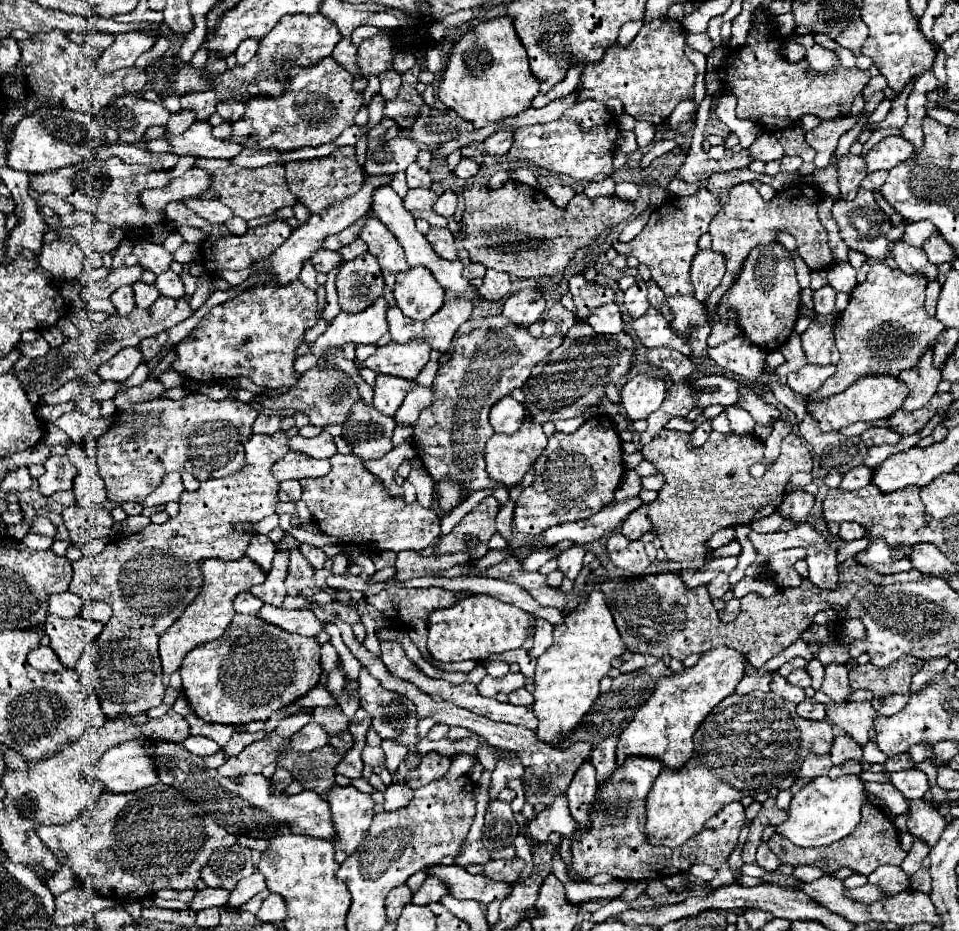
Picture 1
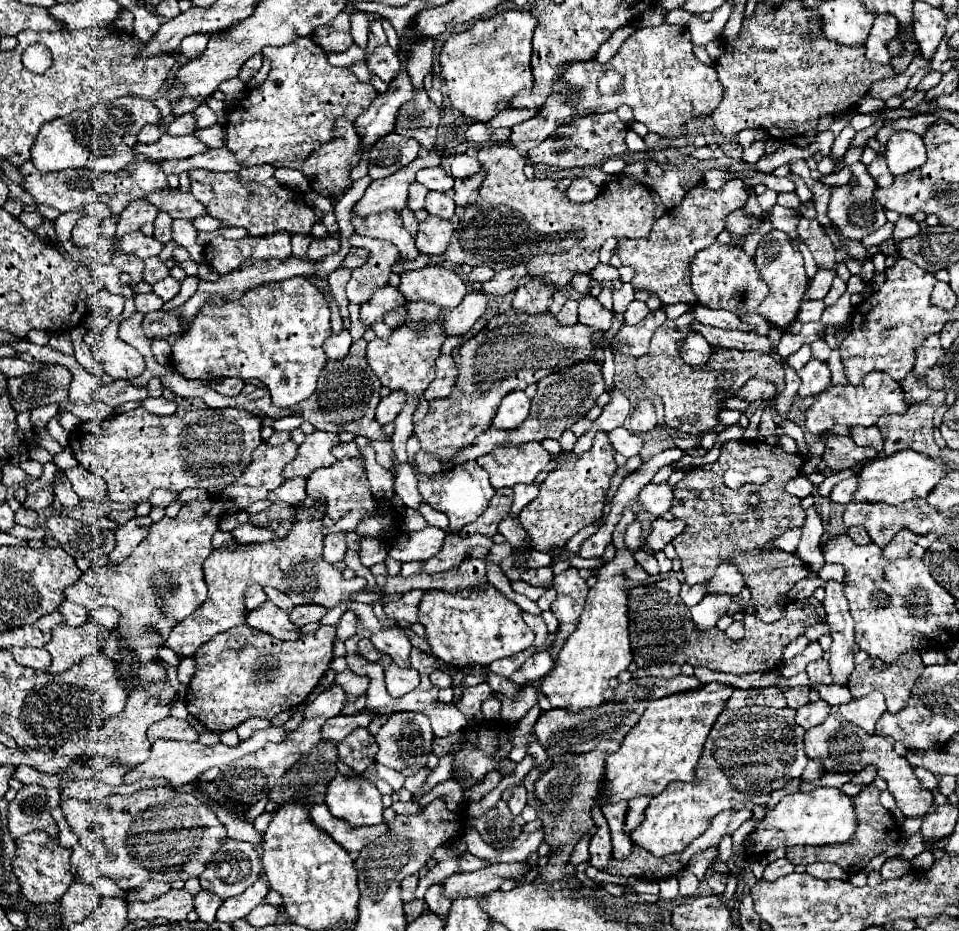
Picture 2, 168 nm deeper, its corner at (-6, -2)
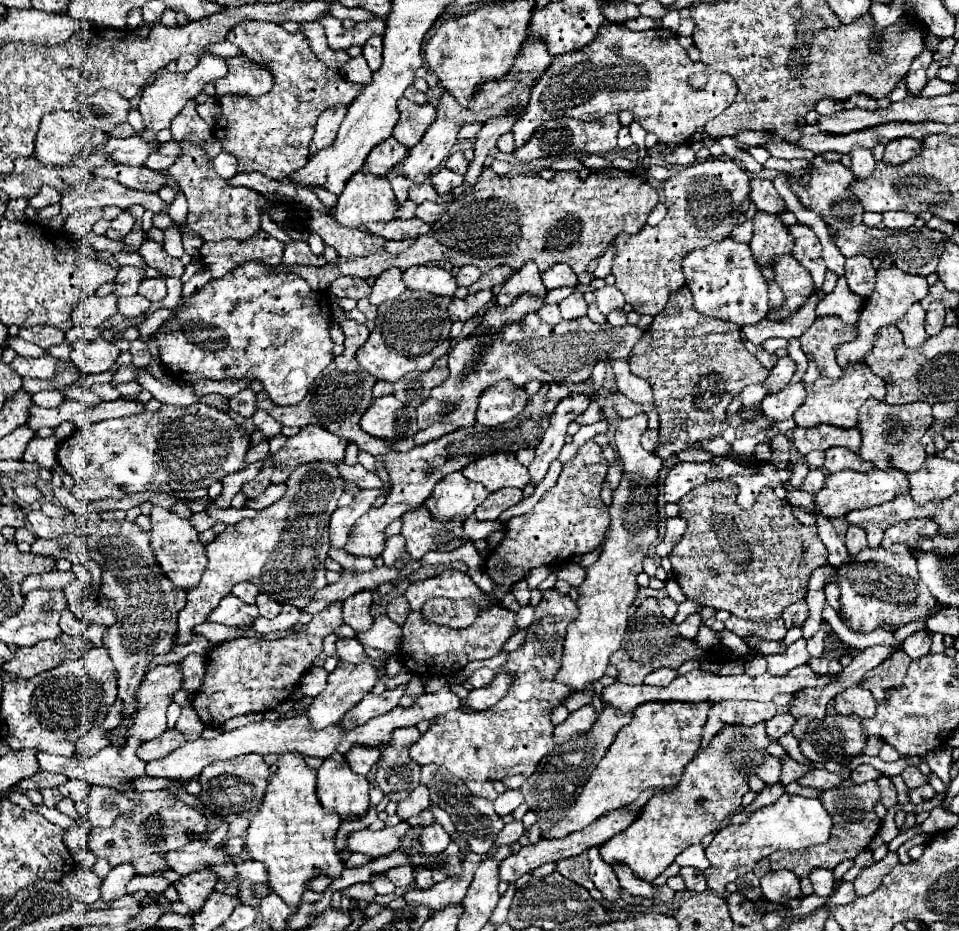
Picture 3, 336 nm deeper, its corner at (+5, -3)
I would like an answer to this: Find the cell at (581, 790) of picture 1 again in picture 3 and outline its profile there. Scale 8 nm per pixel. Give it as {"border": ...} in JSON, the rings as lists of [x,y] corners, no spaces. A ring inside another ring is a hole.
{"border":[[[592,846],[588,848],[588,858],[590,858],[590,878],[594,882],[594,886],[604,894],[606,900],[614,902],[616,898],[620,898],[620,884],[616,874],[612,872],[612,866],[606,864],[600,858],[600,846]]]}

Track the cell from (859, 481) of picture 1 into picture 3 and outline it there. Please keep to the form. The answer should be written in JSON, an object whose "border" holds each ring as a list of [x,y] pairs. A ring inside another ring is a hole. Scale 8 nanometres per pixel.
{"border":[[[810,470],[808,478],[804,480],[802,490],[816,494],[816,492],[820,492],[824,488],[824,484],[826,484],[826,474],[822,470]]]}

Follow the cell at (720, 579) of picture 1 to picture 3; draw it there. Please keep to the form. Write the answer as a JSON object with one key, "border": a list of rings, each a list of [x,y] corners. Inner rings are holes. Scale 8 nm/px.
{"border":[[[694,612],[694,614],[690,614],[680,626],[678,626],[678,632],[680,632],[680,636],[684,636],[686,640],[694,640],[696,638],[696,634],[698,634],[698,626],[702,624],[702,616],[698,614],[698,612]]]}

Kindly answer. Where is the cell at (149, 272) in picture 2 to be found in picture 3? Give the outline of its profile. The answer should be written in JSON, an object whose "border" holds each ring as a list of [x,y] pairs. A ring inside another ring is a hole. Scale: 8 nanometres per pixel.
{"border":[[[122,266],[118,270],[118,276],[116,276],[116,296],[134,296],[138,292],[138,286],[142,284],[142,280],[146,278],[146,272],[142,268],[136,268],[136,266]]]}

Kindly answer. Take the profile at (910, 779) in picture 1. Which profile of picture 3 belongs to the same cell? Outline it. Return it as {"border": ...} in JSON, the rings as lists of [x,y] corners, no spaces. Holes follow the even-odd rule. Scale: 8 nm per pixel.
{"border":[[[916,766],[906,768],[906,770],[902,772],[902,778],[904,778],[904,782],[906,782],[906,786],[908,786],[910,790],[914,790],[914,788],[918,788],[918,786],[922,786],[922,784],[926,782],[926,778],[922,776],[922,772],[920,772]]]}

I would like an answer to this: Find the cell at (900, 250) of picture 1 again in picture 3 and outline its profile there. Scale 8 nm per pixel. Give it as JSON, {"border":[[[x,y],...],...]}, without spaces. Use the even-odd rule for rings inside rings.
{"border":[[[886,212],[884,214],[884,226],[892,230],[906,230],[914,224],[916,216],[908,212]]]}

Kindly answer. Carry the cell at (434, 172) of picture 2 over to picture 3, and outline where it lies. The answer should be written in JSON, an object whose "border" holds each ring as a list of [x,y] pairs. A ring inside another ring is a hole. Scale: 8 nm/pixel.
{"border":[[[442,168],[434,174],[430,174],[428,182],[434,186],[436,194],[446,194],[446,192],[450,192],[450,188],[456,188],[456,184],[462,184],[462,176],[448,168]]]}

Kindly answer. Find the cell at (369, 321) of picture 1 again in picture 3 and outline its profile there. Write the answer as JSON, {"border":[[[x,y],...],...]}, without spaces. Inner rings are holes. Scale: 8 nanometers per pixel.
{"border":[[[392,268],[392,270],[382,272],[382,274],[376,278],[368,300],[370,300],[370,304],[382,304],[382,302],[386,302],[386,300],[394,300],[394,298],[400,296],[404,290],[406,290],[406,288],[404,288],[404,282],[402,282],[402,270]]]}

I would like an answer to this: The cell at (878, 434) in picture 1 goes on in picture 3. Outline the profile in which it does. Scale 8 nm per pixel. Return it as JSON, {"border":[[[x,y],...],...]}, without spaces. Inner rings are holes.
{"border":[[[816,426],[816,428],[794,428],[792,442],[800,454],[812,450],[828,450],[832,446],[846,446],[852,452],[858,452],[862,446],[862,434],[858,428],[836,428],[836,426]]]}

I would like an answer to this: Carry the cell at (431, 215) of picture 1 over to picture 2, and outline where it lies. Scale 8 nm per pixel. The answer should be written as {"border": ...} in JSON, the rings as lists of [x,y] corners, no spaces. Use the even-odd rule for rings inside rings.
{"border":[[[413,183],[413,185],[409,187],[409,203],[407,203],[407,205],[409,205],[413,211],[421,209],[421,207],[425,205],[427,193],[429,193],[427,187],[423,187],[423,185],[419,185],[419,183]]]}

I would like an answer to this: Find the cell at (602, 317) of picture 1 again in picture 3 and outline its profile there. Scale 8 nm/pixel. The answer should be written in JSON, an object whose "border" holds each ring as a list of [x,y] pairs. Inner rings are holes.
{"border":[[[582,292],[570,294],[558,306],[560,306],[560,312],[562,312],[562,318],[564,320],[576,320],[576,318],[586,316],[586,302],[584,302]]]}

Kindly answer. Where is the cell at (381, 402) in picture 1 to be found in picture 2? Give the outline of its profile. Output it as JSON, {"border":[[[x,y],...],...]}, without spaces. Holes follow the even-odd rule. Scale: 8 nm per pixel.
{"border":[[[393,391],[391,395],[383,397],[381,403],[377,405],[377,413],[375,413],[377,423],[381,423],[381,425],[393,423],[395,417],[401,413],[403,405],[405,405],[405,395],[403,395],[403,391]]]}

